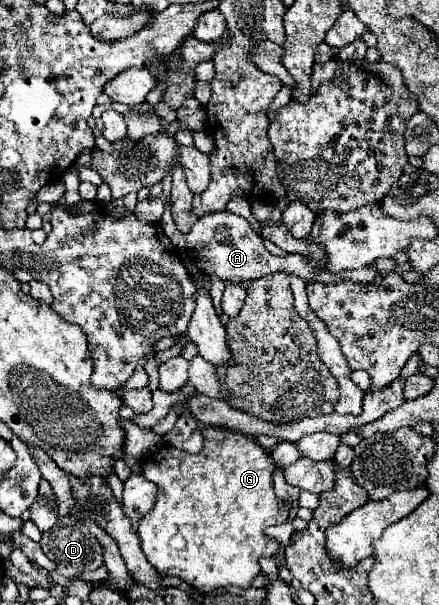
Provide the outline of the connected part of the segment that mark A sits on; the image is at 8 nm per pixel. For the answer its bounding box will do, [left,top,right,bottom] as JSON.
[186,211,318,281]

